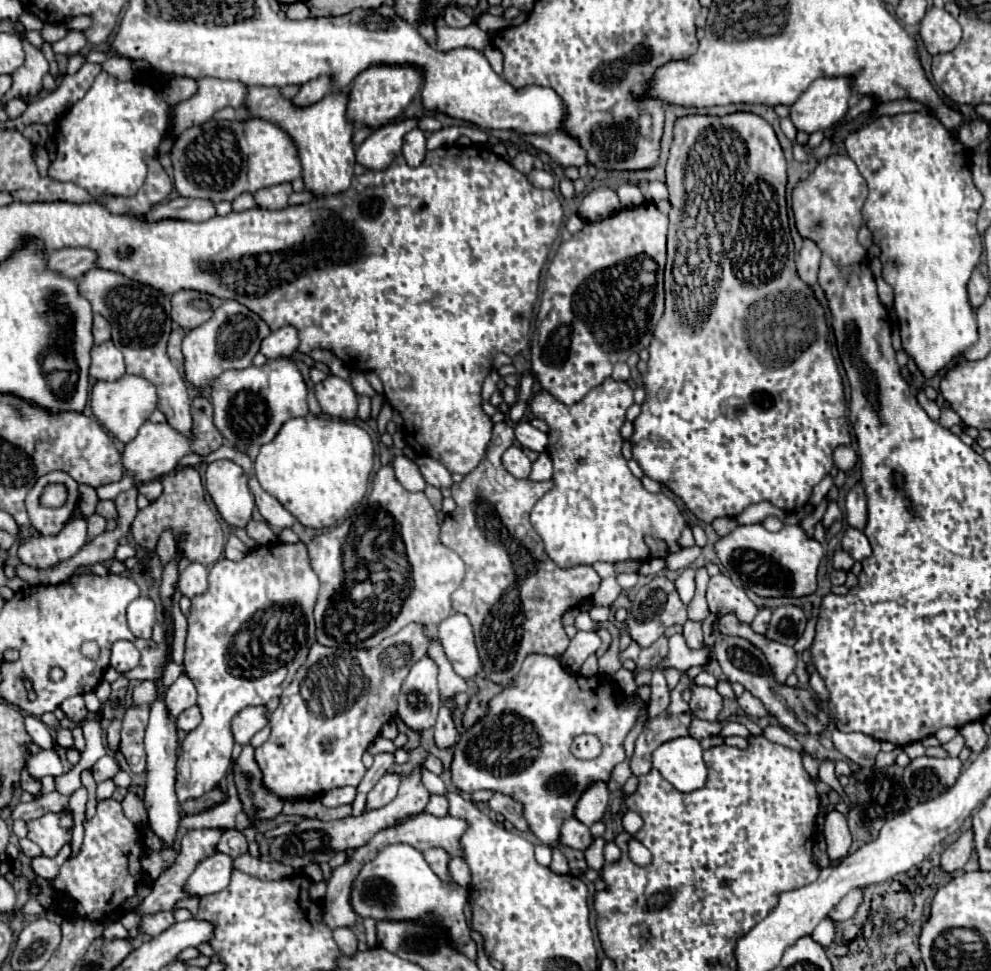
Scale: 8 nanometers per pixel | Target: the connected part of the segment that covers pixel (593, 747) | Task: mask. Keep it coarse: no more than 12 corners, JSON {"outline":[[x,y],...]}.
{"outline":[[597,736],[575,738],[571,752],[579,760],[593,760],[601,754]]}

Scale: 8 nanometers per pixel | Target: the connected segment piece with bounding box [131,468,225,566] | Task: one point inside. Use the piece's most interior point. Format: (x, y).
(182, 508)

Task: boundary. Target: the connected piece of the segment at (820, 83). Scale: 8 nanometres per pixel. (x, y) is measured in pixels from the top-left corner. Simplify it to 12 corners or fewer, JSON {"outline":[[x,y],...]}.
{"outline":[[819,78],[789,118],[807,134],[847,112],[849,78]]}

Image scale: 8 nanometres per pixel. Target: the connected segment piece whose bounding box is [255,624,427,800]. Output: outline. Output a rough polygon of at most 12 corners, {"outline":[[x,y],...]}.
{"outline":[[419,624],[313,644],[255,750],[283,800],[359,786]]}

